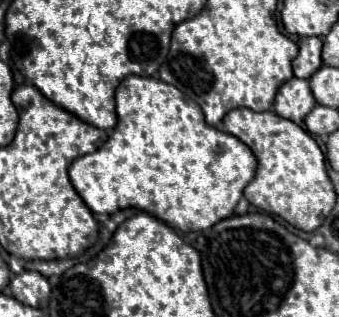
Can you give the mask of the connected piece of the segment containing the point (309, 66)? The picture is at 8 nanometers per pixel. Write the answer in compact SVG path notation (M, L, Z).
M303 37L299 41L299 55L293 59L295 77L309 79L321 67L321 45L319 37Z

